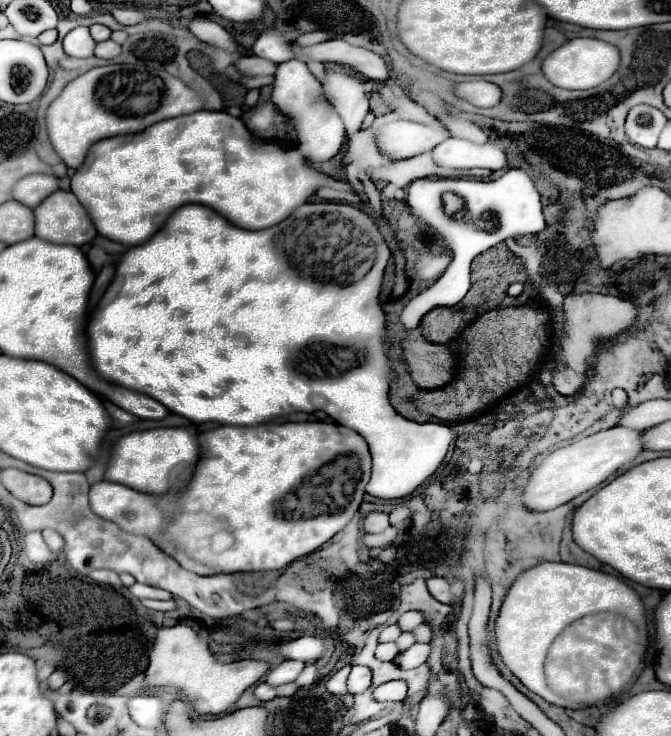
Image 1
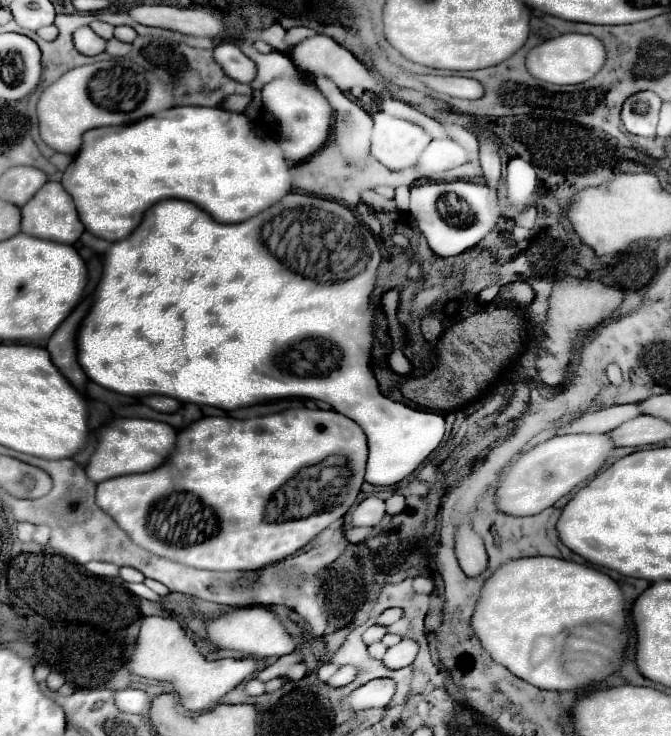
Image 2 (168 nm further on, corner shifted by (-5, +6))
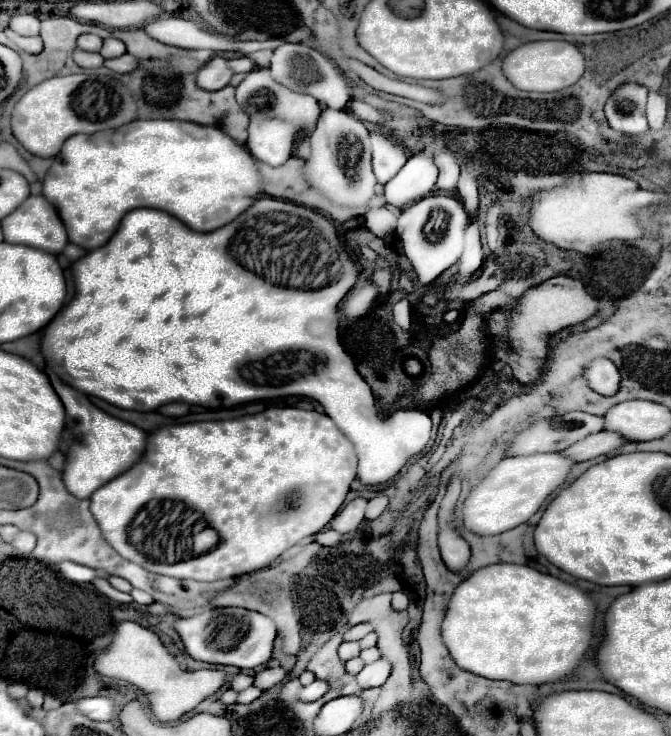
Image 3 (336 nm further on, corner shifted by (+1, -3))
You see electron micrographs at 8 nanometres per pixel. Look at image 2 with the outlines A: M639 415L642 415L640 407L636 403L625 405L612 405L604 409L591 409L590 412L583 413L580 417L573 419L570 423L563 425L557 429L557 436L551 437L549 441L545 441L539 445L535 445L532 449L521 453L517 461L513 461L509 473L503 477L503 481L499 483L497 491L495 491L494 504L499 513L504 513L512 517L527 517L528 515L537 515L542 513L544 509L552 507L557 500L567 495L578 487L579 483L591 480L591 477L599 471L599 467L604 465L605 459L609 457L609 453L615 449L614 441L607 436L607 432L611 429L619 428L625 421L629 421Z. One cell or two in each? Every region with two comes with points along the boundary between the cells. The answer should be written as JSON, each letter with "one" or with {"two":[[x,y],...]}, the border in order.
{"A":{"two":[[606,433],[580,432],[557,436]]}}

